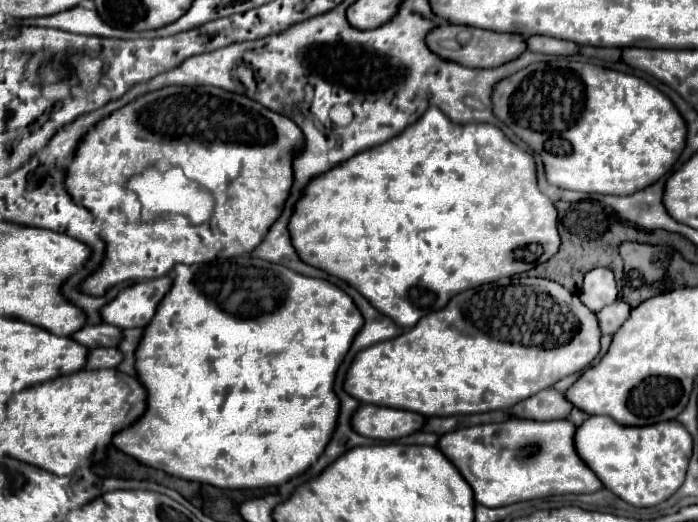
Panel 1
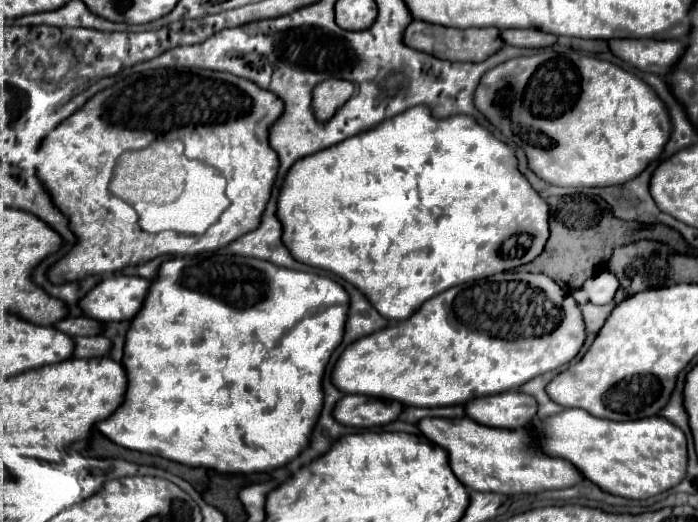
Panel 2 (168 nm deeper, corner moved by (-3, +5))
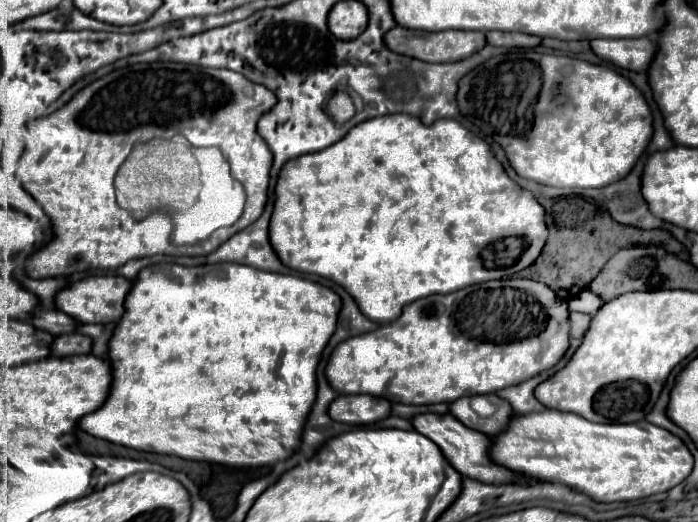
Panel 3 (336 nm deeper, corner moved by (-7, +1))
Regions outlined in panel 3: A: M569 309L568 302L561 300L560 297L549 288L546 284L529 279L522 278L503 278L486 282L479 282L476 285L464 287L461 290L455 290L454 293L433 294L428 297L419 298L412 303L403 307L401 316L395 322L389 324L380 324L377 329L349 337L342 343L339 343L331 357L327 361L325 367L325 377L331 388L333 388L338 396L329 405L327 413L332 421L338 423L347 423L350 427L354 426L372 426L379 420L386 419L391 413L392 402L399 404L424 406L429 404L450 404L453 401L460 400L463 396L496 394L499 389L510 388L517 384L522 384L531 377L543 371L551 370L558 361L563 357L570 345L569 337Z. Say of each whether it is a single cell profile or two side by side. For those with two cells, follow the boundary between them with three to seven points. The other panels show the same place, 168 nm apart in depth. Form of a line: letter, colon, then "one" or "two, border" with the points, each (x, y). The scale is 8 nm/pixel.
A: two, border (338, 394), (366, 393), (373, 396), (382, 396), (392, 401)

